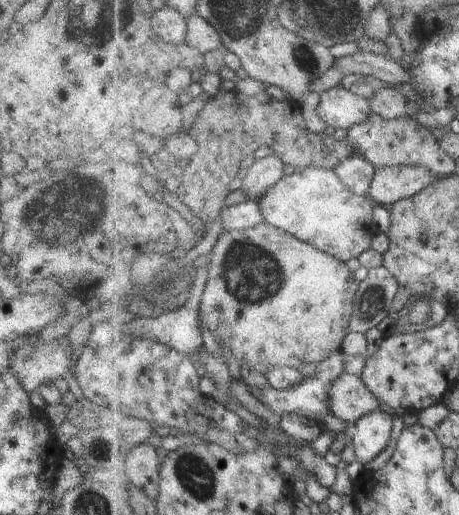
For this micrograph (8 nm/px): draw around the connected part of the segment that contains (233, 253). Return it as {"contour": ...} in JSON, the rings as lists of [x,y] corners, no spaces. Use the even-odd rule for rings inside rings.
{"contour":[[[269,223],[244,231],[224,230],[208,257],[209,275],[199,317],[213,338],[228,345],[236,361],[244,363],[248,371],[264,375],[276,366],[302,368],[304,364],[322,362],[342,349],[342,342],[351,332],[348,326],[359,286],[343,261]]]}

